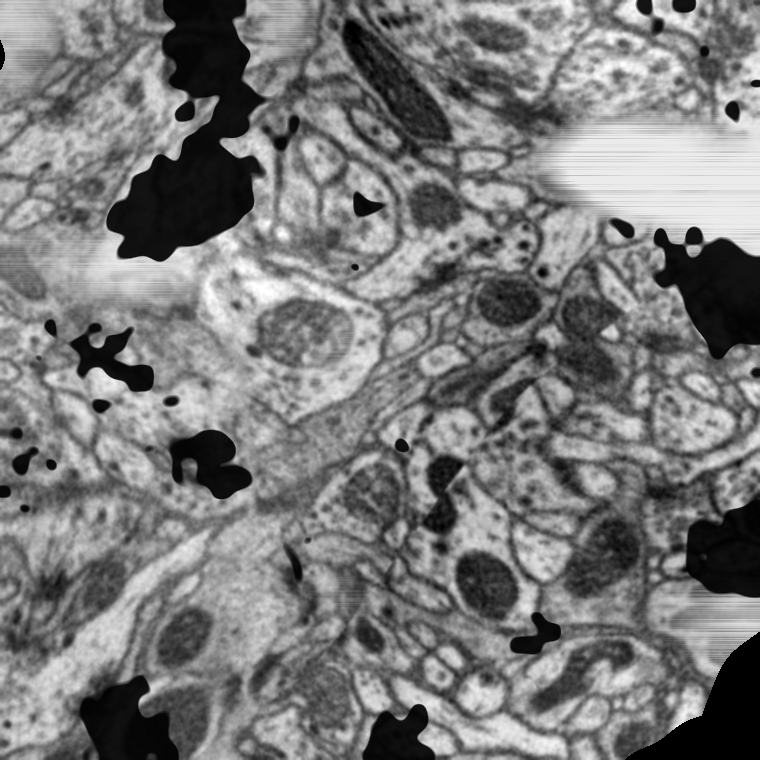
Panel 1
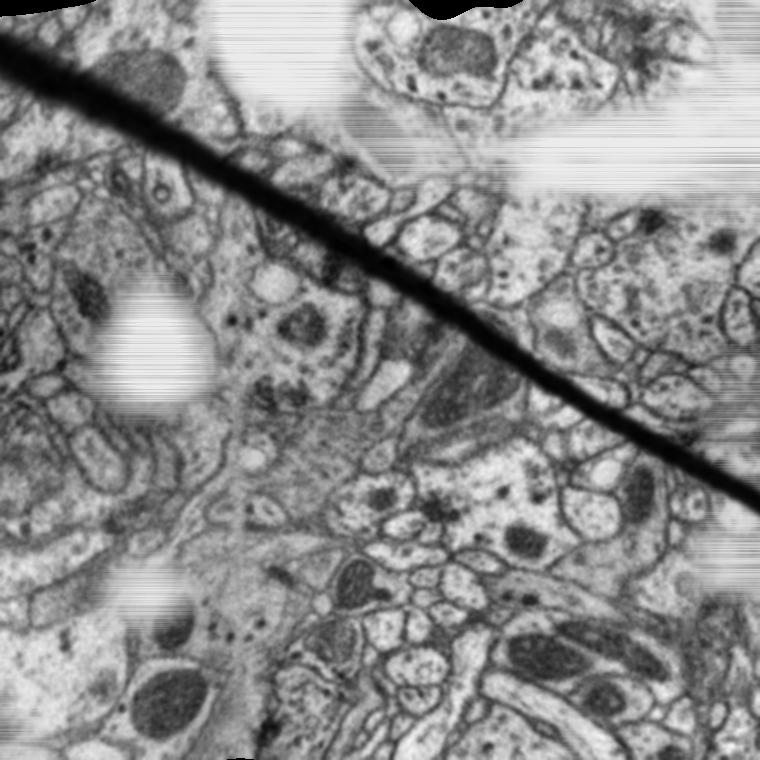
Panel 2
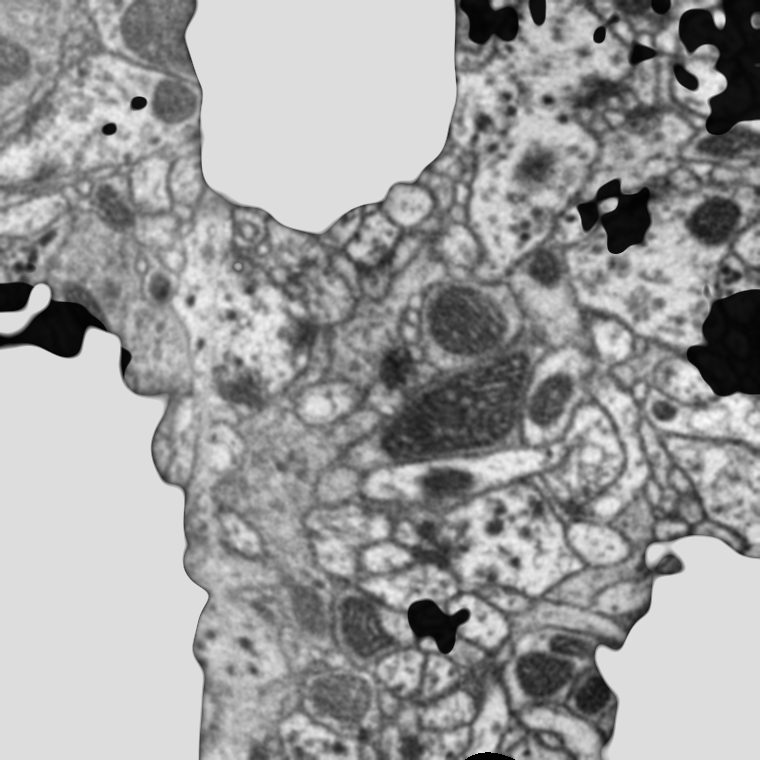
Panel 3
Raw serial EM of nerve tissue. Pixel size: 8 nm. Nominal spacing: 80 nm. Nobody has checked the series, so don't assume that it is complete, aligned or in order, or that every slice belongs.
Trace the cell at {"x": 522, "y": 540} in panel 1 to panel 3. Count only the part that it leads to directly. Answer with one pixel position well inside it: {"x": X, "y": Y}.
{"x": 599, "y": 545}

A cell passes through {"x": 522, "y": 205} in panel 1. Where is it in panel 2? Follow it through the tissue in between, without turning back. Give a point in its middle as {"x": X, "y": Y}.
{"x": 426, "y": 238}

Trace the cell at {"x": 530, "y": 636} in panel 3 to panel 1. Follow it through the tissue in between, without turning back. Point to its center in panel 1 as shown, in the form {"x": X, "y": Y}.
{"x": 553, "y": 689}

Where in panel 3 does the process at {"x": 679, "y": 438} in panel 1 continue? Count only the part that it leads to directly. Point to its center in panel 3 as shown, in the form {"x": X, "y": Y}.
{"x": 684, "y": 379}

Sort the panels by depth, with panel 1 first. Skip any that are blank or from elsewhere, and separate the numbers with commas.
1, 2, 3

